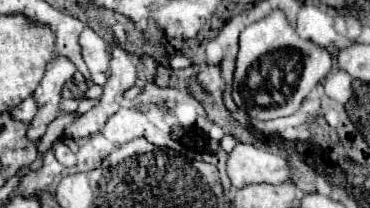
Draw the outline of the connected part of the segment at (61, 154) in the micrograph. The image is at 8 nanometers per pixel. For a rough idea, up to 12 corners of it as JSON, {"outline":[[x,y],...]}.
{"outline":[[63,142],[53,146],[63,166],[75,166],[77,158]]}

